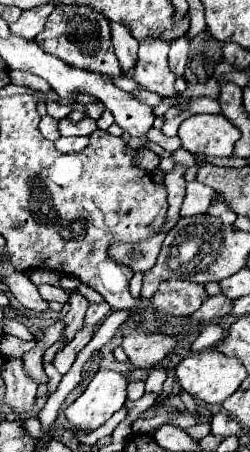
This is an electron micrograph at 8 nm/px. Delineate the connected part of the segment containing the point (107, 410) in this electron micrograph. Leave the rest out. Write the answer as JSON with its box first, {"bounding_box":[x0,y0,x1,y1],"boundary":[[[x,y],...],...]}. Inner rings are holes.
{"bounding_box":[65,368,129,432],"boundary":[[[101,368],[87,384],[87,390],[65,410],[69,424],[83,432],[97,430],[123,408],[127,384],[129,380],[121,372]]]}

